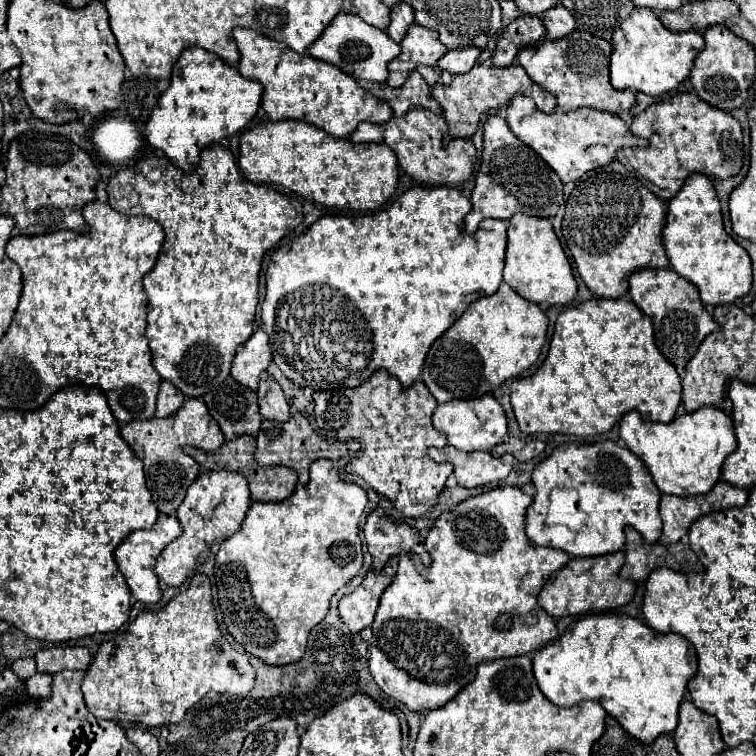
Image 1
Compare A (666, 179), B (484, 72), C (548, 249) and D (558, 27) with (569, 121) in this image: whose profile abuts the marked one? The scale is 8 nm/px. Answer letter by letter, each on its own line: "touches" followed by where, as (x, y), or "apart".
A: touches (633, 147)
B: touches (532, 100)
C: apart
D: apart

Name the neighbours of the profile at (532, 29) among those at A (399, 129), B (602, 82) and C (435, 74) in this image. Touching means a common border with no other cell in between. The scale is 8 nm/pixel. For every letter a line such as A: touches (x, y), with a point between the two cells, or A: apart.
A: apart
B: touches (527, 47)
C: apart

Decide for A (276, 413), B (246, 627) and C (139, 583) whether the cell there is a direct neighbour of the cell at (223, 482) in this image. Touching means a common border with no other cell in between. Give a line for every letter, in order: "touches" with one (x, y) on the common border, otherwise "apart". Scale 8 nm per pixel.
A: apart
B: touches (237, 530)
C: touches (164, 548)

